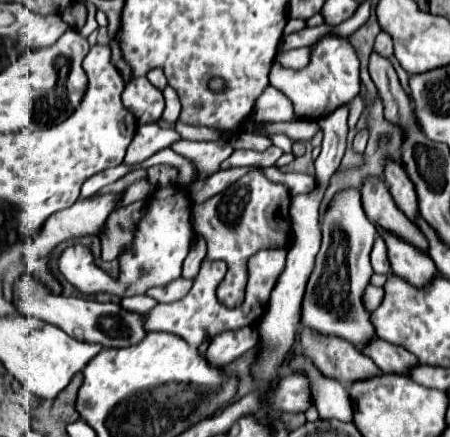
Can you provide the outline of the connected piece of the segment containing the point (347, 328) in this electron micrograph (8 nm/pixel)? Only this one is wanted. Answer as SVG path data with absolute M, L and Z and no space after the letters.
M350 189L334 197L322 219L322 247L316 255L314 271L308 279L300 323L314 333L340 337L352 343L358 351L370 345L378 335L370 321L370 311L364 307L364 291L374 275L370 265L370 249L376 237L376 227L368 221L360 193Z

